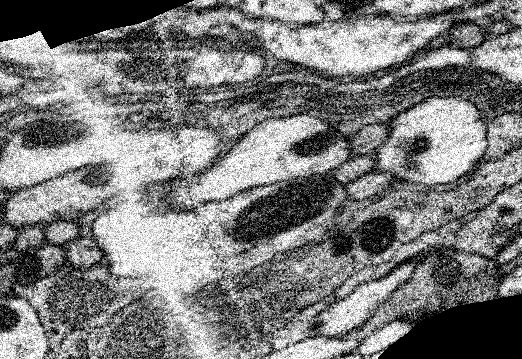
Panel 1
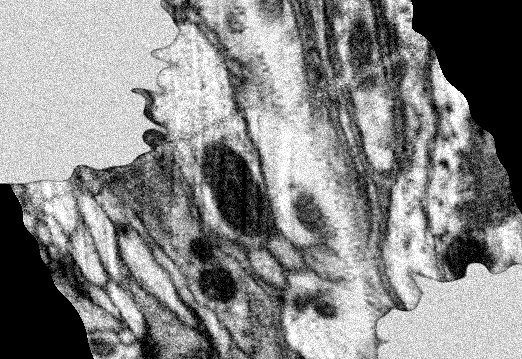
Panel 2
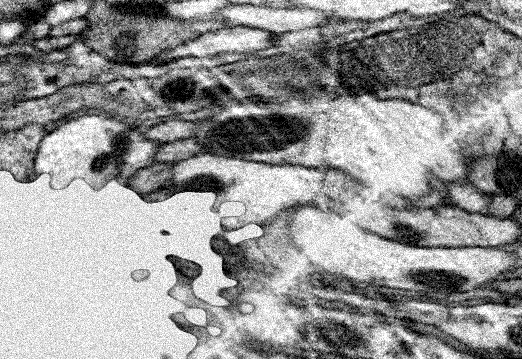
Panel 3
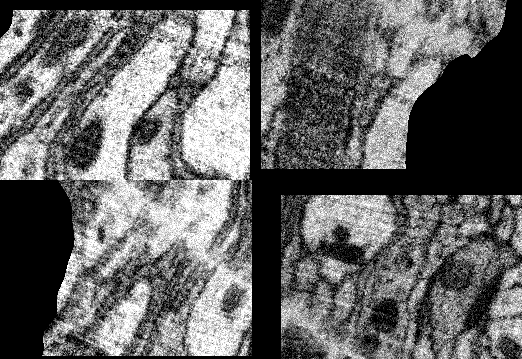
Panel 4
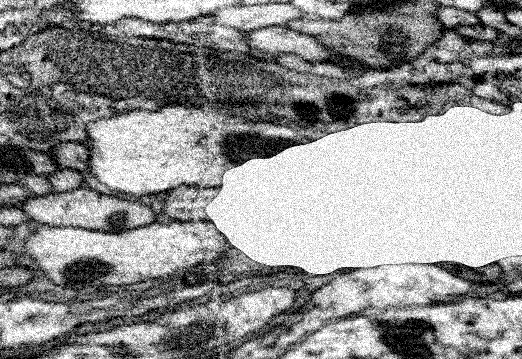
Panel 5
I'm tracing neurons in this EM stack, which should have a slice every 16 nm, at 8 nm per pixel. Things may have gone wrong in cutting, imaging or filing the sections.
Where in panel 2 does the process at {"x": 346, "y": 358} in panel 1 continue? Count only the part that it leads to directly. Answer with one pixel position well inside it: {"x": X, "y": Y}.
{"x": 83, "y": 250}

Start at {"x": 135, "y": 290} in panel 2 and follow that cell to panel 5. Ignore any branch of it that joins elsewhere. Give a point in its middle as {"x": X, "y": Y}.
{"x": 385, "y": 32}

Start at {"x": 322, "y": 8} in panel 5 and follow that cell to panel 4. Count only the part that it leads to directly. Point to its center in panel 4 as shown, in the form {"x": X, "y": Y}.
{"x": 463, "y": 348}

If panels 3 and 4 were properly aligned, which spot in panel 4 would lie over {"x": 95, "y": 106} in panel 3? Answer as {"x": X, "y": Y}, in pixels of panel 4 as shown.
{"x": 401, "y": 237}

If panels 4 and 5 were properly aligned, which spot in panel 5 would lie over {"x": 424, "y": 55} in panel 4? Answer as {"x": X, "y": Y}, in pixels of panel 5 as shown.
{"x": 242, "y": 0}

